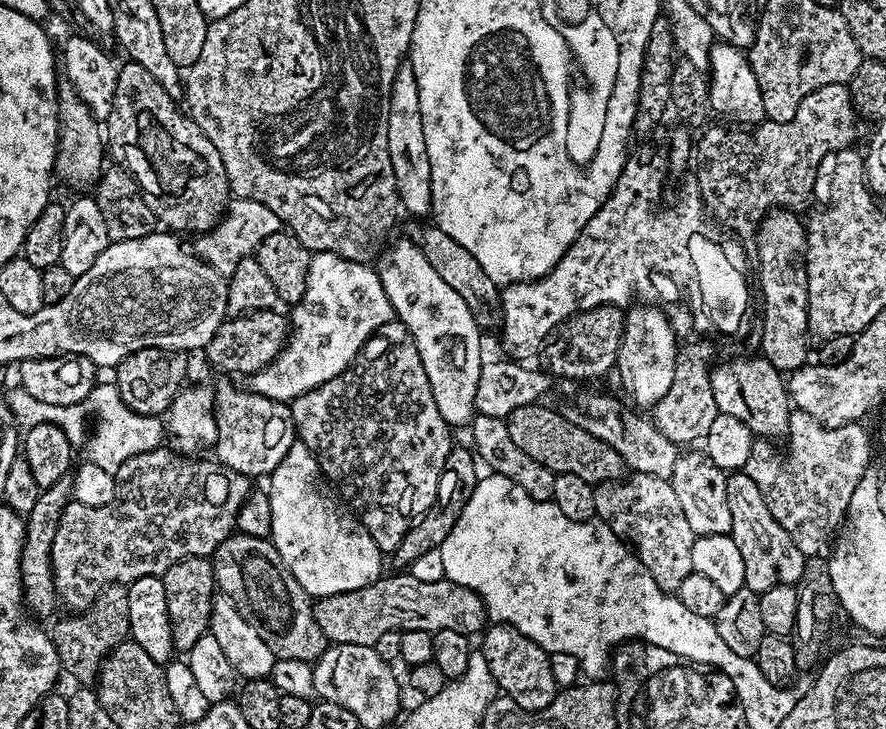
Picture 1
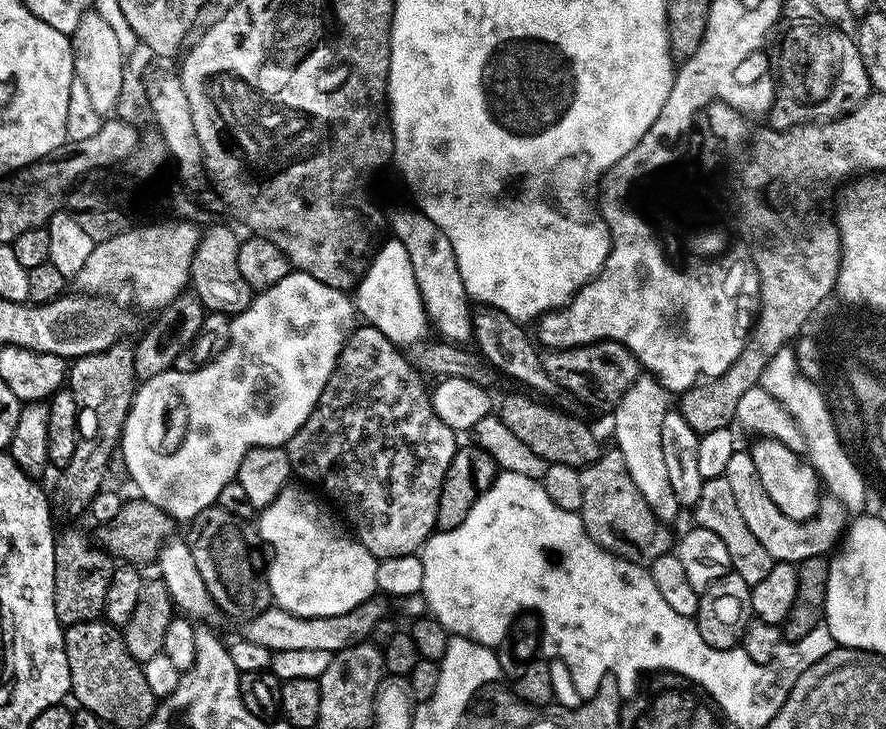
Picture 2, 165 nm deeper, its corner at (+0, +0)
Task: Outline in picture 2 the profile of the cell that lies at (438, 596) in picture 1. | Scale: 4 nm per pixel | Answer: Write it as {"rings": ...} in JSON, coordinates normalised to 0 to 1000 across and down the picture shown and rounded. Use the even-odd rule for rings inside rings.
{"rings":[[[421,820],[409,826],[400,837],[391,837],[391,842],[377,842],[372,848],[358,850],[347,850],[317,834],[305,831],[284,850],[274,852],[273,872],[277,878],[302,889],[307,897],[318,892],[368,892],[372,897],[378,897],[388,889],[412,882],[419,874],[427,850],[436,845],[432,826],[435,827],[432,822]]]}

